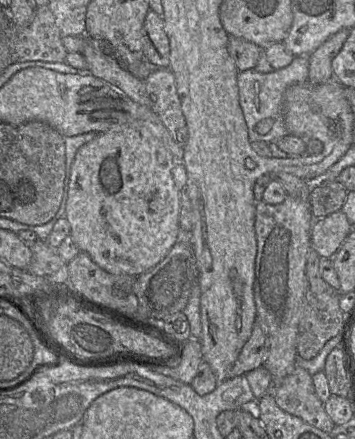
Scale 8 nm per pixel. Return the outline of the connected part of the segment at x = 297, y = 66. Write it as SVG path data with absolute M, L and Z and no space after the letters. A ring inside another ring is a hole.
M295 56L292 62L277 71L270 73L260 73L254 69L238 72L237 86L239 92L239 103L248 128L250 141L263 141L268 143L271 151L271 157L289 158L288 153L282 151L276 142L289 135L283 116L283 95L288 87L293 84L307 82L309 72L309 56ZM263 119L272 119L273 124L270 131L266 134L259 134L256 131L256 125Z

